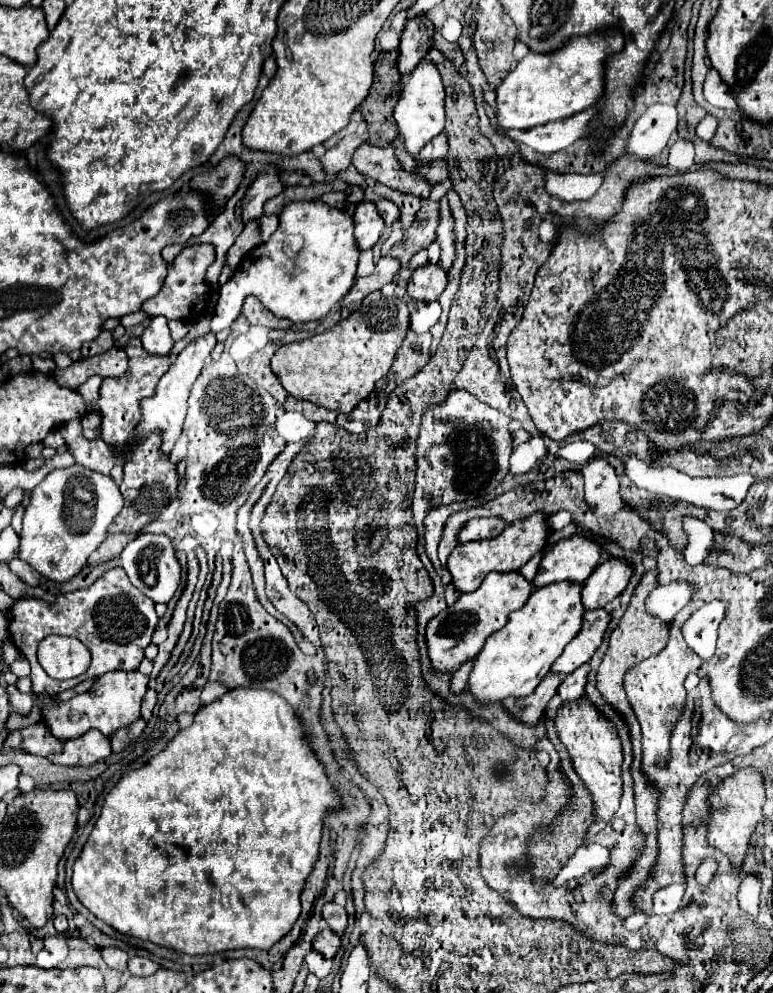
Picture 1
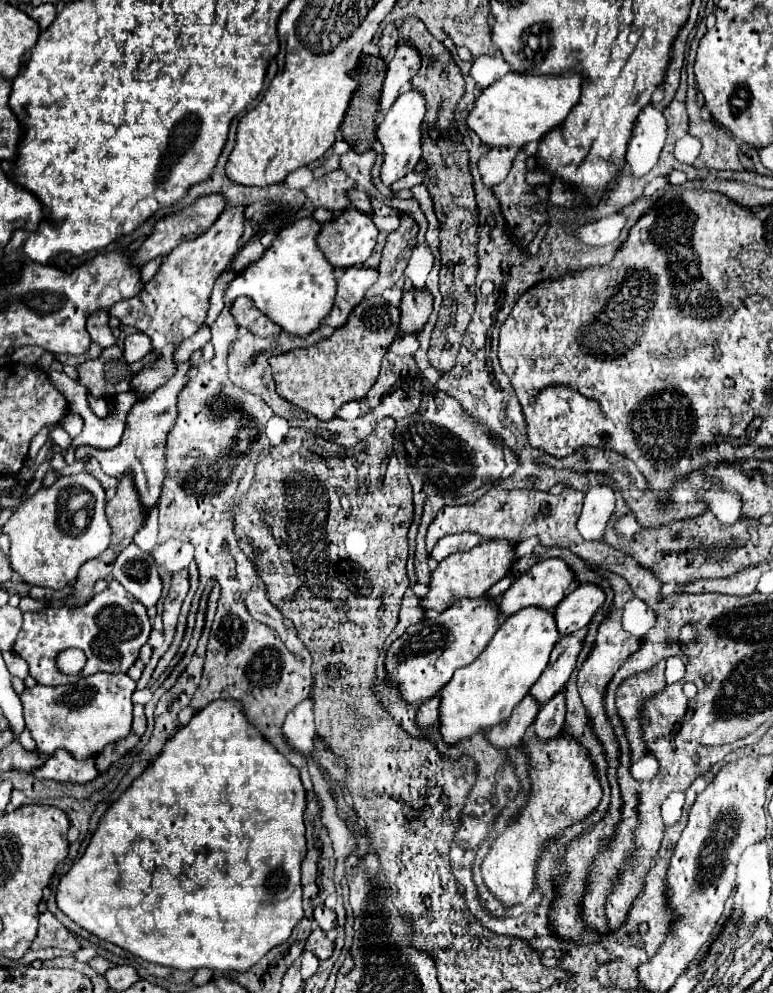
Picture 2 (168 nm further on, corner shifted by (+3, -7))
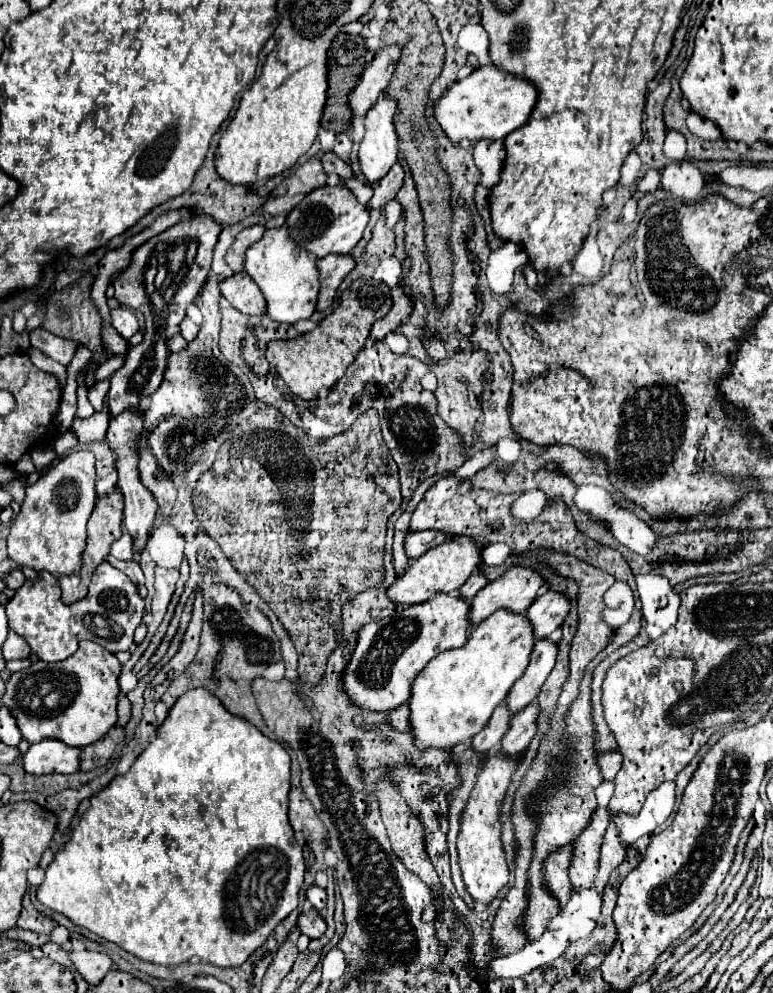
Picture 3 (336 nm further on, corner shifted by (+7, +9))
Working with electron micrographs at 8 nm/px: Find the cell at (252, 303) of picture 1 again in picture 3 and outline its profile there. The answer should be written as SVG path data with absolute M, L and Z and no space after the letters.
M237 272L231 278L223 280L219 288L221 294L231 302L231 306L237 308L241 314L245 316L267 314L267 304L261 290L245 272Z

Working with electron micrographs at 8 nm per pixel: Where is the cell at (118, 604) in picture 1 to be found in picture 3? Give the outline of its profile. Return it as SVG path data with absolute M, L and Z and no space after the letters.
M103 562L93 572L89 594L73 604L61 600L61 590L55 576L39 572L39 580L27 580L17 594L7 602L9 630L17 632L27 640L31 650L43 662L59 662L77 652L79 640L93 640L107 652L129 650L133 644L133 632L141 624L145 614L145 602L141 600L137 586L127 574Z

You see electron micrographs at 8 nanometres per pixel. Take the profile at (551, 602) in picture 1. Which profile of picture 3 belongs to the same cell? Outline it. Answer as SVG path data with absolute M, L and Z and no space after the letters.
M501 608L471 630L465 646L435 656L411 688L411 734L417 748L453 748L473 738L529 666L535 640L527 616Z

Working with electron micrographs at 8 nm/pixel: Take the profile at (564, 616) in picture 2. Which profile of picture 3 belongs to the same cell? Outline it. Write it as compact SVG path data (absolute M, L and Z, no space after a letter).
M547 590L541 594L525 612L533 624L535 638L547 638L555 628L559 628L571 610L571 600L565 592Z

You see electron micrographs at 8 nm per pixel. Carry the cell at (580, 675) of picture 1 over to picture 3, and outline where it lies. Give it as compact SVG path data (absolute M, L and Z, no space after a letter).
M529 704L529 708L523 708L521 712L517 712L517 716L511 718L511 728L509 732L503 736L503 750L511 756L521 754L529 742L533 740L535 732L537 732L537 718L539 718L539 708L537 704Z

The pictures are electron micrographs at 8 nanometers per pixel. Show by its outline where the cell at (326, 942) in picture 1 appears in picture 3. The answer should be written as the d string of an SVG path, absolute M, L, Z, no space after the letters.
M311 908L311 910L307 910L307 912L303 912L299 916L297 928L301 930L301 934L305 934L309 938L321 938L325 934L325 930L327 930L327 924L321 918L321 914L315 908Z

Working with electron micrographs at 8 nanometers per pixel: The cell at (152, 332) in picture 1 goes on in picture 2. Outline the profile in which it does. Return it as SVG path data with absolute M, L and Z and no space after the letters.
M135 332L135 334L129 334L125 338L125 360L131 364L131 362L137 362L141 360L143 356L149 354L149 338L143 334L143 332Z

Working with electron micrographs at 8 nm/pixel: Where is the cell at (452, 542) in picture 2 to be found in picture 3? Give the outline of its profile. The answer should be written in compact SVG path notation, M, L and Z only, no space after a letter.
M425 530L425 532L411 532L405 540L405 550L411 558L423 556L427 550L435 548L439 544L439 532L437 530Z

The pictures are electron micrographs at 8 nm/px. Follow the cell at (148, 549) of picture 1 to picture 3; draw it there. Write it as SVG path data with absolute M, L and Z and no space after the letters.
M123 532L123 536L111 546L111 556L115 556L117 560L135 560L133 538L127 532Z

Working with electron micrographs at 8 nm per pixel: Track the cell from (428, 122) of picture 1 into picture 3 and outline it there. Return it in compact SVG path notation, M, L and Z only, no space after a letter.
M381 94L377 104L365 114L365 138L361 140L359 146L359 162L361 162L361 170L367 178L367 182L377 182L381 180L389 168L399 160L399 136L397 130L393 128L393 118L399 112L399 104L395 98Z

